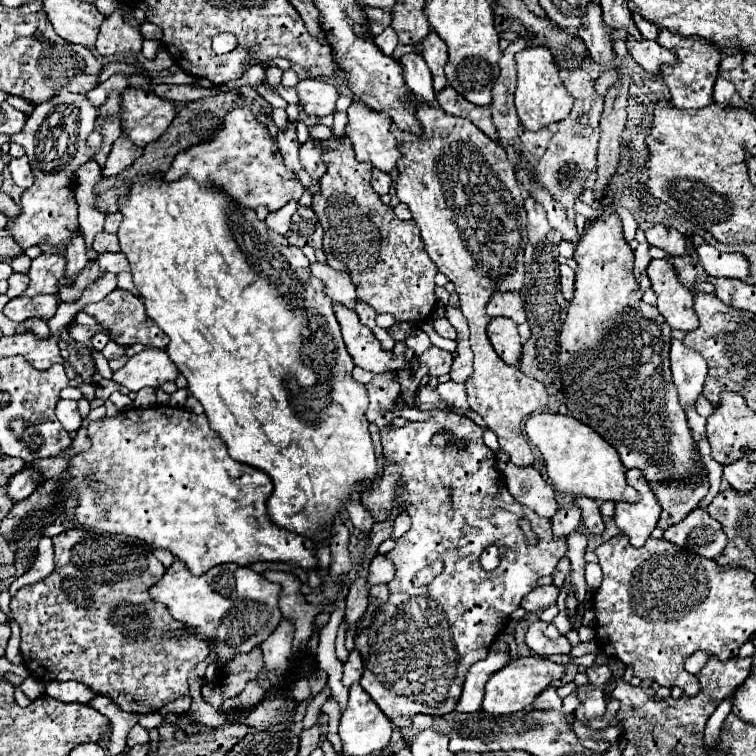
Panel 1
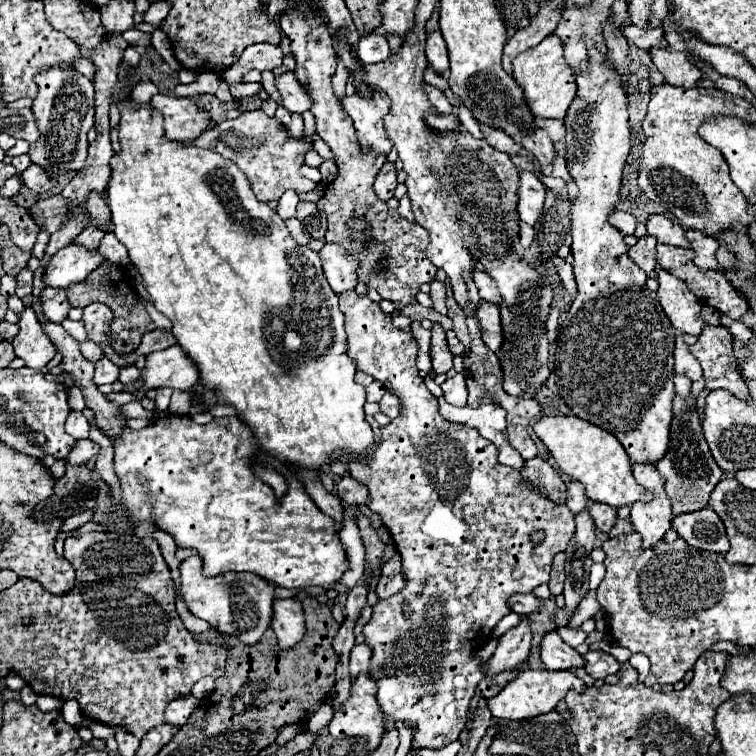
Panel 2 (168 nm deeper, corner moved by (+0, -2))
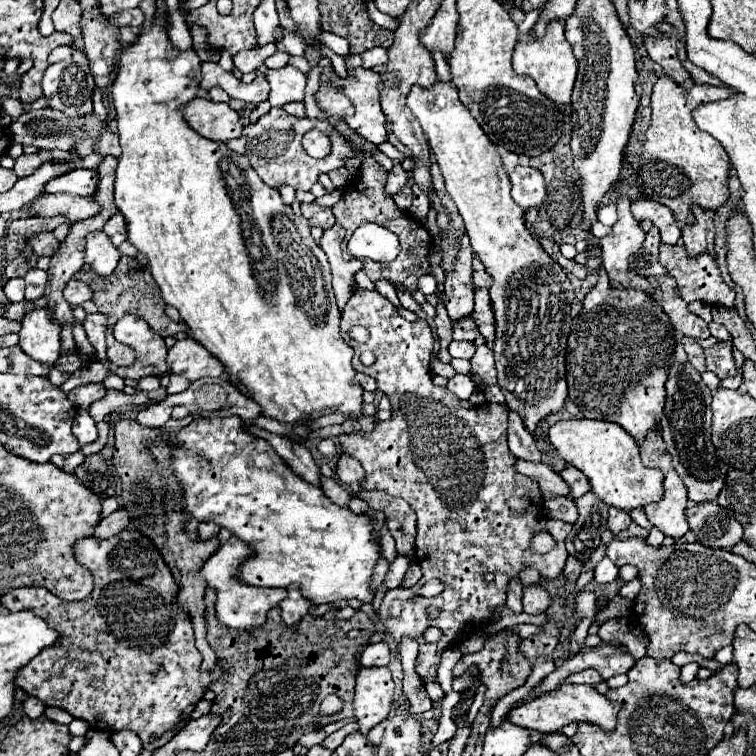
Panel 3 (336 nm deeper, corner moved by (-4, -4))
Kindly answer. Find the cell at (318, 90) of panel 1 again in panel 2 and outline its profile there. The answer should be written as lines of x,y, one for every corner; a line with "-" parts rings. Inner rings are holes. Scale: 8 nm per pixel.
284,72
282,76
278,76
276,86
282,94
284,108
288,108
290,112
296,112
296,114
304,114
306,110
310,110
312,98
308,96
306,88
296,80
296,76
292,72

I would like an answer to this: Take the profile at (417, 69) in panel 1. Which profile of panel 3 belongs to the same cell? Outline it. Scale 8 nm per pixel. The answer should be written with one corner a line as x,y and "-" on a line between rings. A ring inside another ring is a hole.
452,82
432,84
430,88
414,86
408,98
408,106
412,114
420,120
424,136
438,160
442,176
446,180
446,190
458,206
460,216
464,218
466,232
470,236
472,250
480,256
486,272
492,276
490,300
496,320
496,342
494,342
494,358
498,370
498,386
506,398
510,410
518,412
524,420
524,426
530,434
536,434
538,424
558,410
562,410
568,388
566,388
566,340
570,334
570,308
576,298
574,286
570,284
564,270
548,270
552,266
552,258
544,252
540,242
532,236
530,228
524,222
524,210
512,202
510,196
510,178
504,170
500,152
492,146
476,118
472,118
470,110
460,102
458,90

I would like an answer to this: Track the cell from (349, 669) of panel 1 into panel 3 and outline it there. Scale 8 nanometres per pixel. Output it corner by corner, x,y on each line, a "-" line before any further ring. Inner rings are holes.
386,642
370,644
360,656
362,666
388,666
388,662
390,662
390,648

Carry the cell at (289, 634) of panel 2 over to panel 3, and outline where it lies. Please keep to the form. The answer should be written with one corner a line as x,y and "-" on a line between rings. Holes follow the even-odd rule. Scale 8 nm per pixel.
288,586
288,596
280,602
280,608
282,620
294,628
302,620
302,616
308,614
310,602
300,594
300,586

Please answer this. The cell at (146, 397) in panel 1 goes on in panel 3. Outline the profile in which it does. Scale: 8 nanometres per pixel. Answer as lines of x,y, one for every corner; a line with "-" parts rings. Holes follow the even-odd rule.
158,402
158,404
152,404
152,406
148,406
148,408
144,408
144,410
140,410
138,412
138,422
142,424
142,426
152,426
152,428
160,428
160,426
164,426
168,420
170,420
170,414
172,414
172,404
170,402

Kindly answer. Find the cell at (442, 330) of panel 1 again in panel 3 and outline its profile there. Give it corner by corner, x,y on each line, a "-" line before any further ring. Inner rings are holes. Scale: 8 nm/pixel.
453,340
450,344
450,355
452,358
462,358
470,360
474,355
476,347
470,342

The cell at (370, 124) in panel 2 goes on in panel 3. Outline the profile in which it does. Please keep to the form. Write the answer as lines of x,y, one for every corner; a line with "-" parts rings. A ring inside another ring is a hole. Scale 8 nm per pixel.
358,68
354,74
346,78
338,76
332,80
332,86
340,88
356,108
354,116
344,118
344,122
372,144
382,144
386,142
388,136
386,118
380,110
378,82
380,76
374,70
364,70
364,68

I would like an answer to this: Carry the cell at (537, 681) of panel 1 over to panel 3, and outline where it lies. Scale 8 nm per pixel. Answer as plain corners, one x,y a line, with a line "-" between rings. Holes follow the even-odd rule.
564,684
560,690
556,692
548,692
542,694
538,698
534,698
528,704
522,704
514,710
510,710
508,720
516,726
528,728
528,730
536,730
540,734
552,734
552,732
560,732
566,724
570,722
588,722
594,726
600,726
604,732
612,732
616,728
616,716
618,716
620,704
608,700
606,696
598,694
594,686
580,686
580,684

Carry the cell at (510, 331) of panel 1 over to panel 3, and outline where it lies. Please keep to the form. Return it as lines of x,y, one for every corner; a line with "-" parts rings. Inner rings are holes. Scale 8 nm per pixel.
476,288
472,320
478,326
480,334
486,338
488,348
492,348
492,344
494,344
494,314
492,314
492,306
490,306
488,288

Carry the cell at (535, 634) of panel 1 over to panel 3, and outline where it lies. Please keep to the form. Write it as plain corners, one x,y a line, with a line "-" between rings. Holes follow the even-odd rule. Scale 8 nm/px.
584,670
582,674
572,674
568,676
570,684
588,684
588,686
596,686
602,682
602,676
596,670

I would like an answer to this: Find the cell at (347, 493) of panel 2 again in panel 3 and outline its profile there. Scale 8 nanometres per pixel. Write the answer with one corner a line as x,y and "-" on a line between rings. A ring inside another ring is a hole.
340,452
338,454
338,464
336,464
336,476
344,484
352,484
352,482
360,482
364,478
364,470
362,470
362,466
356,458

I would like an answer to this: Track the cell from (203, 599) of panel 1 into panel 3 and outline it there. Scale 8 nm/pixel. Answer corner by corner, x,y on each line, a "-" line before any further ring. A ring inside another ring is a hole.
230,538
226,544
222,544
218,548
218,552
214,556
210,556
208,562
204,562
202,566
202,574
208,582
210,588
214,588
218,592
218,600
216,600
216,616
220,622
224,622
230,628
240,628
240,630
250,630
254,626
264,624
266,620
266,612
276,606
278,602
282,602
286,598
286,588
256,588
250,586
242,580
238,580
236,568
246,562
252,556
252,550
248,550
248,546
244,546
244,542
240,542
238,538

